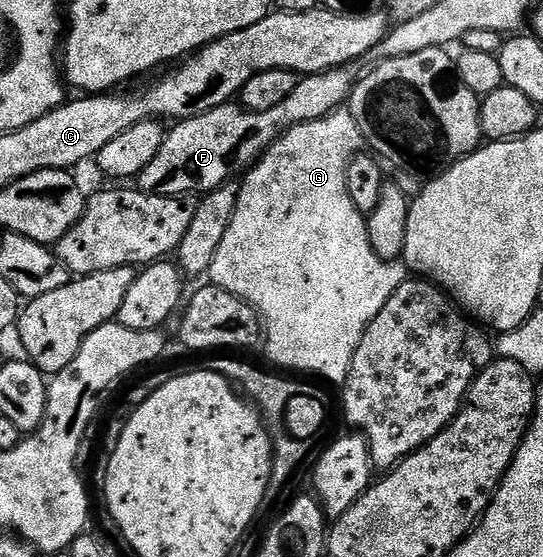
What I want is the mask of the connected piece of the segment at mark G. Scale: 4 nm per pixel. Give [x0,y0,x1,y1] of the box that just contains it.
[207,108,394,383]

